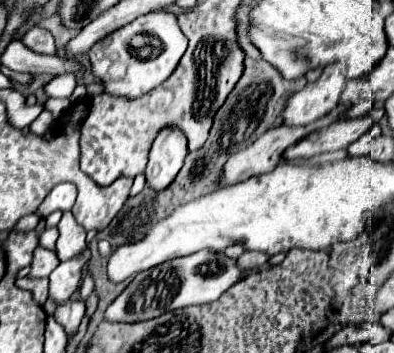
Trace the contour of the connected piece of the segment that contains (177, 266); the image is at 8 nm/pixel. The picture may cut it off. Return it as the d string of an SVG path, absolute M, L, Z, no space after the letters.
M201 250L197 254L181 256L163 264L157 264L149 270L139 272L131 284L109 304L105 310L107 322L143 322L153 320L169 310L185 308L191 304L207 304L217 300L227 288L239 282L243 270L235 266L235 260L229 260L225 254L213 254Z

